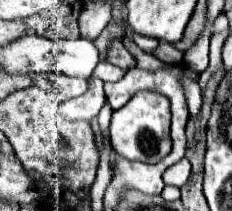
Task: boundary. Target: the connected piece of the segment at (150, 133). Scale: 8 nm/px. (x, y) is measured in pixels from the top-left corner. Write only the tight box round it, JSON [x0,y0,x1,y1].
[109,90,171,164]

